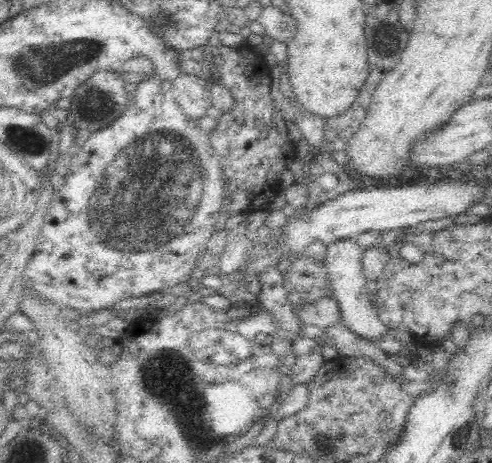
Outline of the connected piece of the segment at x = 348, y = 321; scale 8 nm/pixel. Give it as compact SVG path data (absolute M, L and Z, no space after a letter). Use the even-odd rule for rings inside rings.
M341 238L325 245L323 260L331 278L330 294L338 302L343 324L349 326L355 334L363 336L365 340L376 343L381 334L387 334L388 328L379 321L377 310L375 310L373 289L364 277L362 261L366 250L357 244L356 238Z

